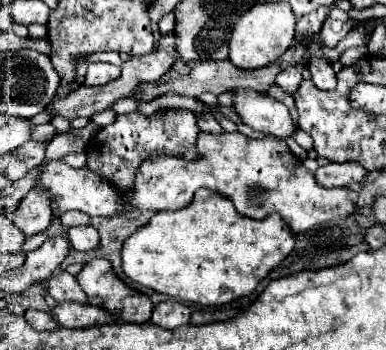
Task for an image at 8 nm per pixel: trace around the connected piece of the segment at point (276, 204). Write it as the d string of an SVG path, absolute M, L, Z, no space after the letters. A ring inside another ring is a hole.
M200 132L196 140L196 158L184 162L184 158L174 156L152 156L146 158L138 172L132 188L128 192L120 190L110 180L104 180L90 172L88 168L72 168L60 160L48 162L40 176L36 188L48 190L52 200L52 210L60 214L66 210L80 210L88 216L126 216L130 212L160 212L160 210L180 210L192 202L196 190L206 188L228 198L238 214L254 220L264 220L278 214L286 226L298 234L312 230L320 224L346 218L358 200L358 192L348 188L322 188L314 172L304 168L304 164L290 152L288 144L278 138L248 138L240 132Z

